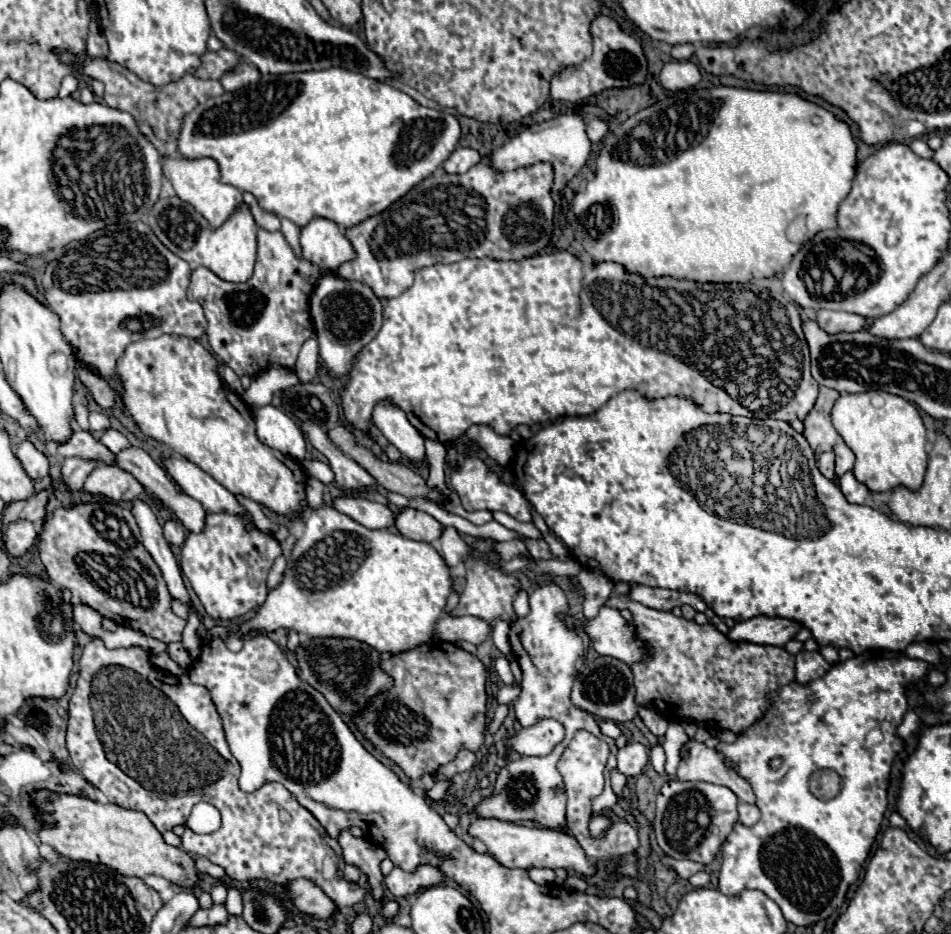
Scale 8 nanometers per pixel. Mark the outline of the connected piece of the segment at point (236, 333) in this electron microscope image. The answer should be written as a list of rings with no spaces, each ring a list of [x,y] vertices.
[[[258,230],[258,258],[254,276],[244,284],[220,280],[208,268],[194,268],[188,298],[202,304],[208,320],[208,342],[218,360],[238,376],[256,376],[272,364],[294,370],[300,344],[314,334],[310,318],[310,294],[322,272],[316,264],[294,256],[282,232]]]

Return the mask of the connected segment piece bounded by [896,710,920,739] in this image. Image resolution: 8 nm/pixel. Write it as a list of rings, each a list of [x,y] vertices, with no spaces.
[[[910,710],[910,712],[906,712],[906,716],[904,716],[904,720],[902,720],[902,724],[898,726],[898,730],[896,730],[896,734],[900,736],[902,739],[908,739],[910,734],[914,734],[916,730],[918,730],[918,724],[920,724],[920,720],[918,720],[918,716]]]

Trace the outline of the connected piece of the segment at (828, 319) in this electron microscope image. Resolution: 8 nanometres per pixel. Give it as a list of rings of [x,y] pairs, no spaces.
[[[818,310],[814,318],[820,324],[820,328],[824,328],[824,332],[858,332],[866,326],[866,320],[862,316],[850,312]]]

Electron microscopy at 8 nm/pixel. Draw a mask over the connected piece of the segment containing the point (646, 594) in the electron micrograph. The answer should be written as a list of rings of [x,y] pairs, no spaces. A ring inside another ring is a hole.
[[[642,584],[632,586],[632,592],[628,592],[628,598],[636,600],[648,608],[664,610],[664,612],[670,612],[674,606],[696,604],[696,596],[692,596],[692,594],[664,590],[664,588],[650,588],[650,586],[642,586]]]

